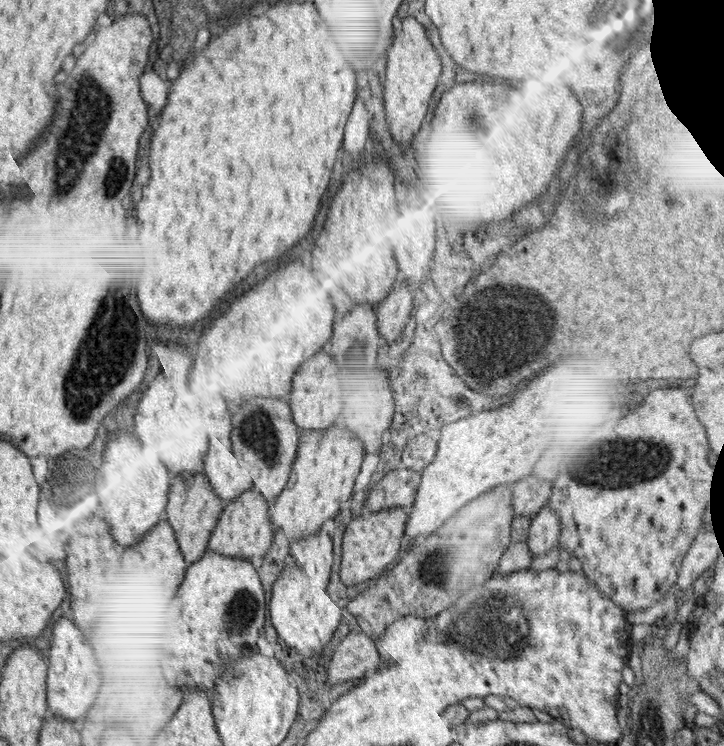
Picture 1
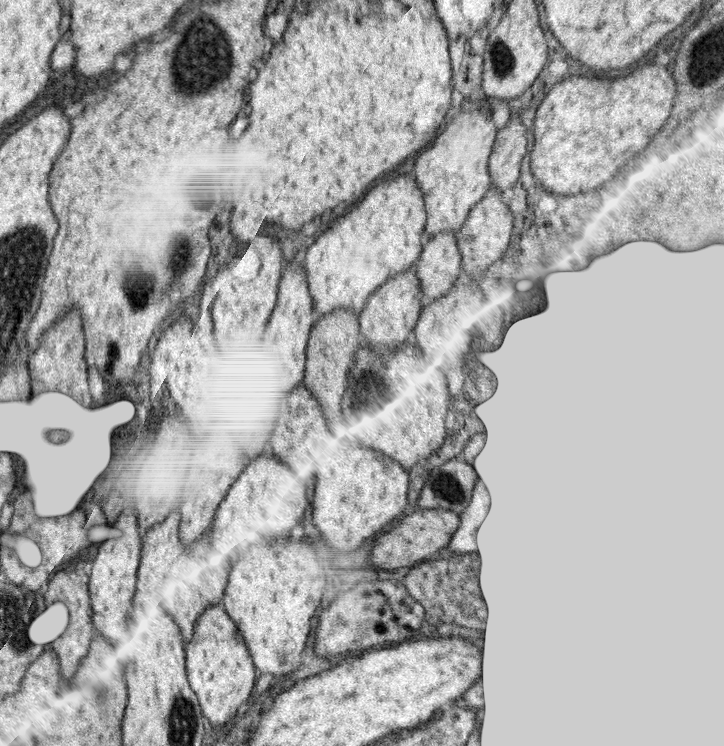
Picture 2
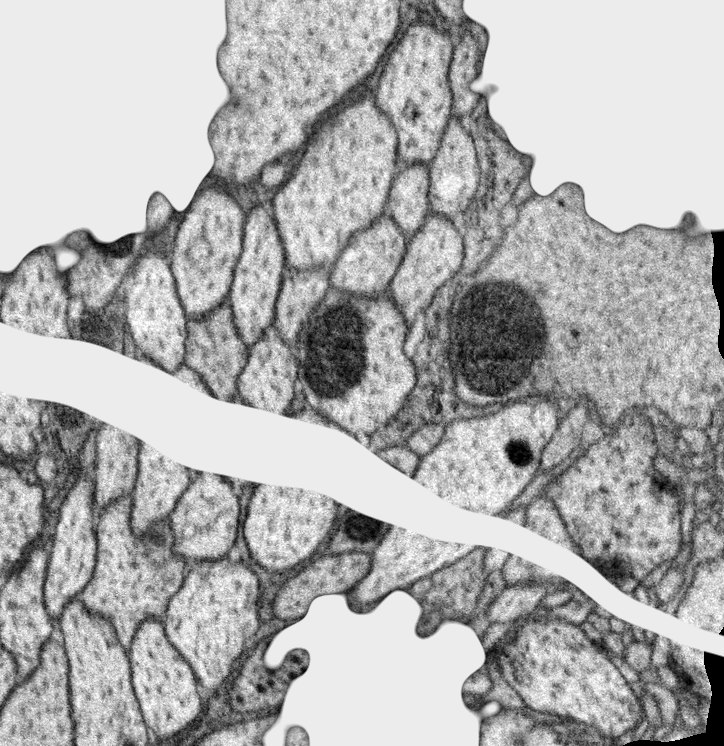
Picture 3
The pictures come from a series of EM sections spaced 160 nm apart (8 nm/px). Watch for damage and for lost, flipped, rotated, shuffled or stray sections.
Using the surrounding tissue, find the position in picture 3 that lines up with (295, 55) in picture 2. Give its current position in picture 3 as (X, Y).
(232, 1)

